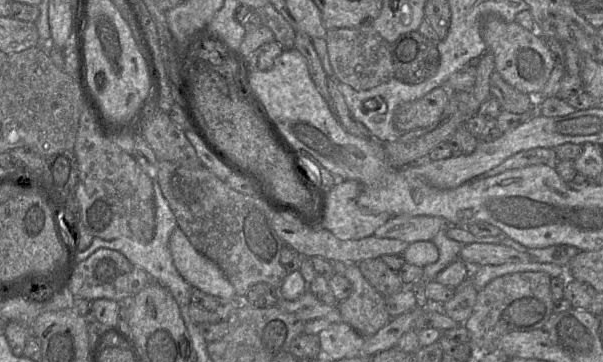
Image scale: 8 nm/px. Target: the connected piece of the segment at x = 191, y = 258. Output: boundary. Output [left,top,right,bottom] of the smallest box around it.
[169,227,236,298]

